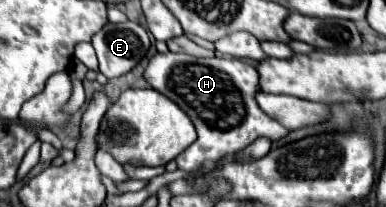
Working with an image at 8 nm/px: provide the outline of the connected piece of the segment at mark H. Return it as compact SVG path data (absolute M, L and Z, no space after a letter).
M173 52L155 54L145 70L145 78L151 88L167 94L167 98L181 106L197 128L199 138L175 158L179 170L199 170L201 166L213 164L227 154L243 150L259 136L277 140L287 134L279 122L269 118L257 106L255 92L259 88L259 74L251 64L239 58L195 58Z

